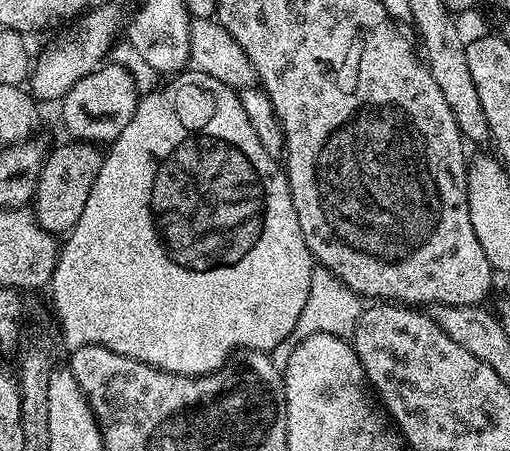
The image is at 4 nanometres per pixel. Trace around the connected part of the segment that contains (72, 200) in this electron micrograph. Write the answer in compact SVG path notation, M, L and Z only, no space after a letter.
M74 139L69 144L61 144L50 151L41 164L41 173L37 175L37 185L33 187L31 211L43 230L54 234L68 234L79 222L83 206L87 206L87 194L99 178L99 170L105 157L96 143L86 143Z

